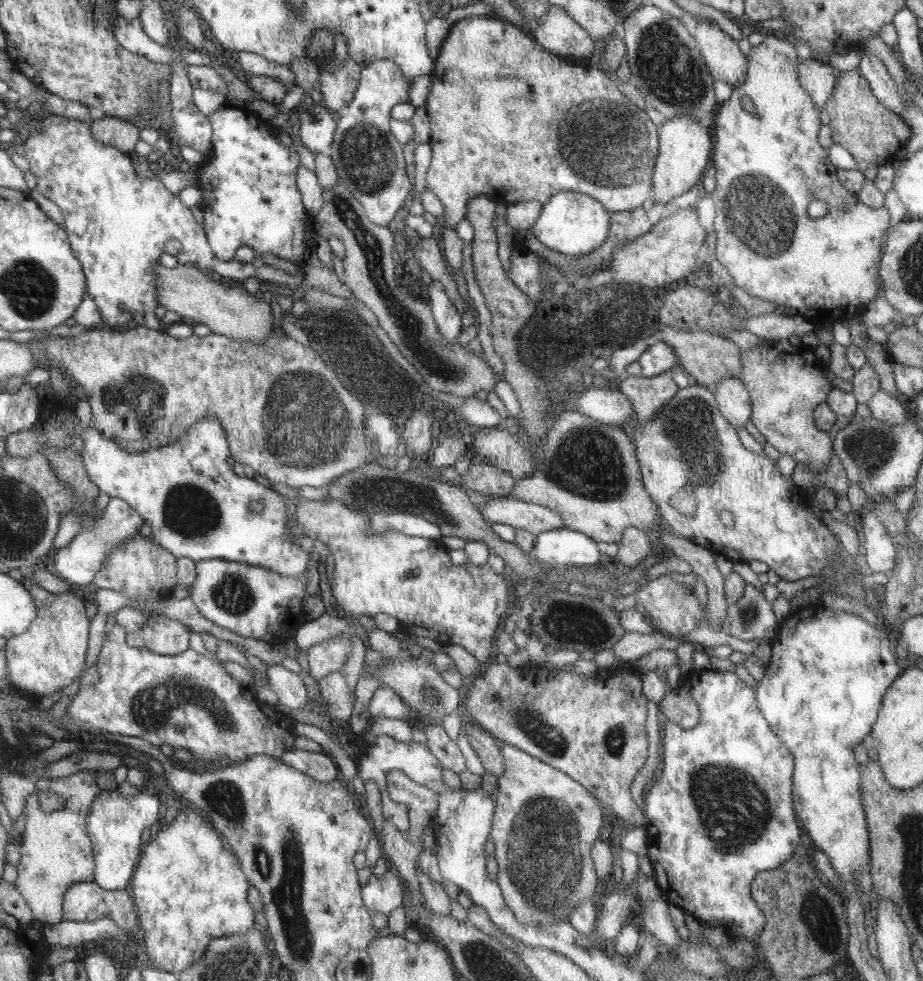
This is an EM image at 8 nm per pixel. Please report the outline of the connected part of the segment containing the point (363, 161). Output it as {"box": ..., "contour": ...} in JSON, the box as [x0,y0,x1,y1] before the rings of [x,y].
{"box":[328,59,414,226],"contour":[[[388,59],[376,61],[361,70],[361,82],[356,96],[335,115],[337,127],[328,152],[335,162],[341,182],[365,208],[367,217],[380,226],[386,226],[406,197],[414,193],[414,185],[406,173],[403,145],[392,134],[391,110],[397,104],[409,102],[409,88],[414,82],[406,80],[400,67]]]}

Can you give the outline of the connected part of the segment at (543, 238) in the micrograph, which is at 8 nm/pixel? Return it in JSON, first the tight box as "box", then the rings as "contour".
{"box":[530,192,612,258],"contour":[[[561,192],[543,205],[540,216],[530,230],[544,246],[575,258],[592,253],[594,248],[604,244],[609,238],[610,228],[612,228],[612,213],[605,209],[604,204],[586,194]]]}

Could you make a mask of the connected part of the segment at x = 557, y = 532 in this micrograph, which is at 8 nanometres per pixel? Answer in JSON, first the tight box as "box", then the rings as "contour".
{"box":[532,526,603,569],"contour":[[[565,526],[536,535],[533,549],[532,556],[538,563],[552,567],[588,564],[591,569],[599,567],[603,551],[597,540]]]}

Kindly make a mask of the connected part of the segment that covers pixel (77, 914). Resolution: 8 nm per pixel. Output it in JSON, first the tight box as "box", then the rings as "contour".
{"box":[65,882,136,940],"contour":[[[82,882],[72,886],[65,894],[65,921],[70,922],[92,922],[104,916],[110,916],[110,920],[121,929],[121,933],[113,940],[127,940],[126,935],[136,928],[136,902],[132,902],[132,896],[123,890],[105,890],[94,882]]]}

